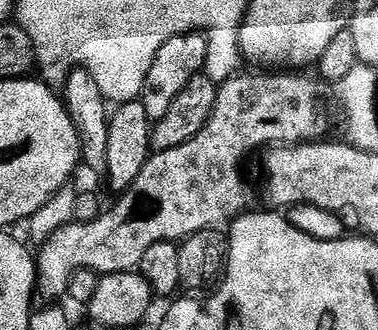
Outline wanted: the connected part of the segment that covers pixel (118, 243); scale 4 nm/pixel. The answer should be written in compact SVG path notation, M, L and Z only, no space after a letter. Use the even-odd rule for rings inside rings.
M239 73L222 84L218 88L212 117L195 139L187 140L177 148L152 154L137 181L133 181L133 185L122 192L120 199L123 200L112 211L104 210L99 219L92 223L71 222L53 233L37 251L38 294L43 294L47 299L61 298L78 271L96 271L99 277L134 272L142 264L151 245L184 241L202 230L222 228L244 214L247 195L243 192L243 175L239 172L243 158L258 147L270 149L276 145L294 145L314 140L319 131L319 107L315 104L314 93L303 87L303 79L299 76L302 74L263 74L267 75Z

